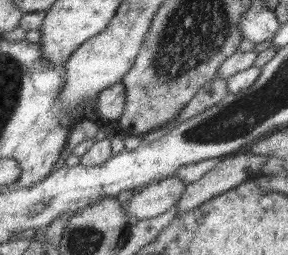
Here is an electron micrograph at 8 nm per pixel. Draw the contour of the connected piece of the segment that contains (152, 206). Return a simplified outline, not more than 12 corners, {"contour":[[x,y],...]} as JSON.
{"contour":[[175,176],[150,182],[126,201],[137,221],[176,204],[185,182]]}

